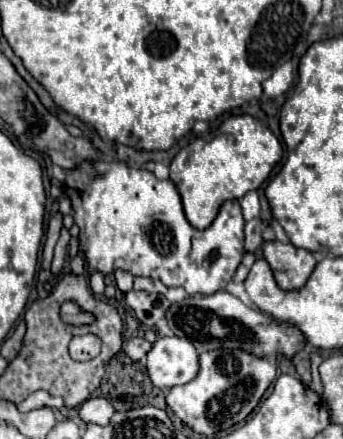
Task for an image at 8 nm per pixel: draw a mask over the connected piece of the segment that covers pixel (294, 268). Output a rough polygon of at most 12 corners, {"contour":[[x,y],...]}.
{"contour":[[265,241],[261,251],[281,289],[303,287],[313,253]]}

